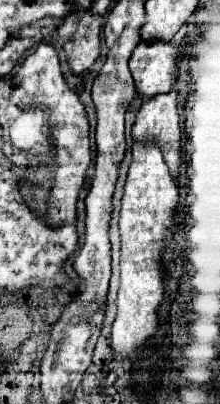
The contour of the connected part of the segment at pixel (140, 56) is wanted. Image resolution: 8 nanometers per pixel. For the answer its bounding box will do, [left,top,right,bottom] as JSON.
[129,41,181,97]

